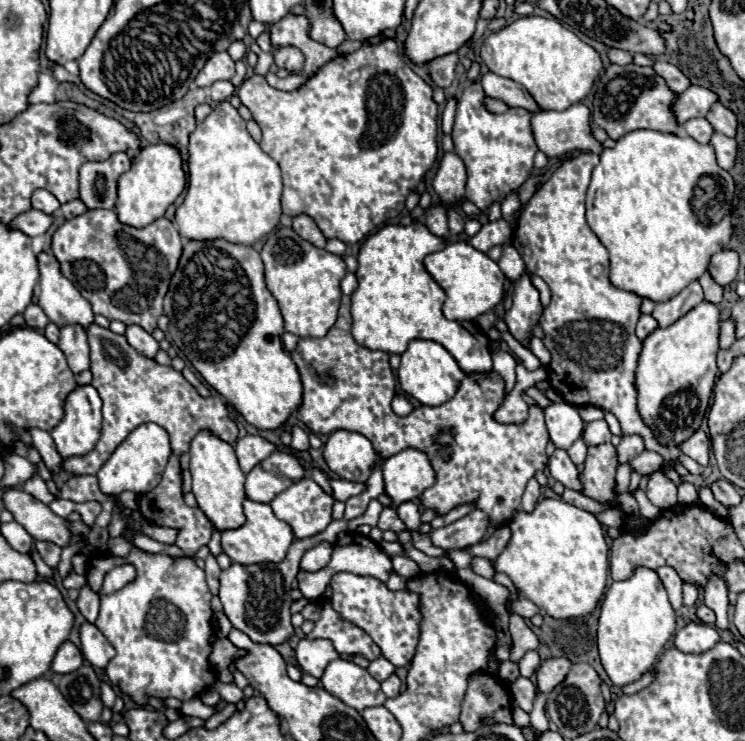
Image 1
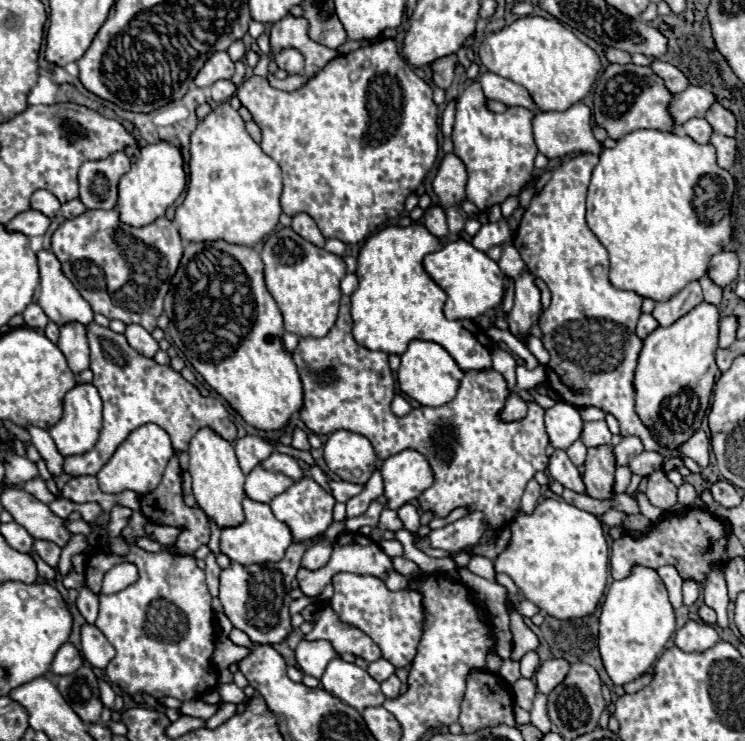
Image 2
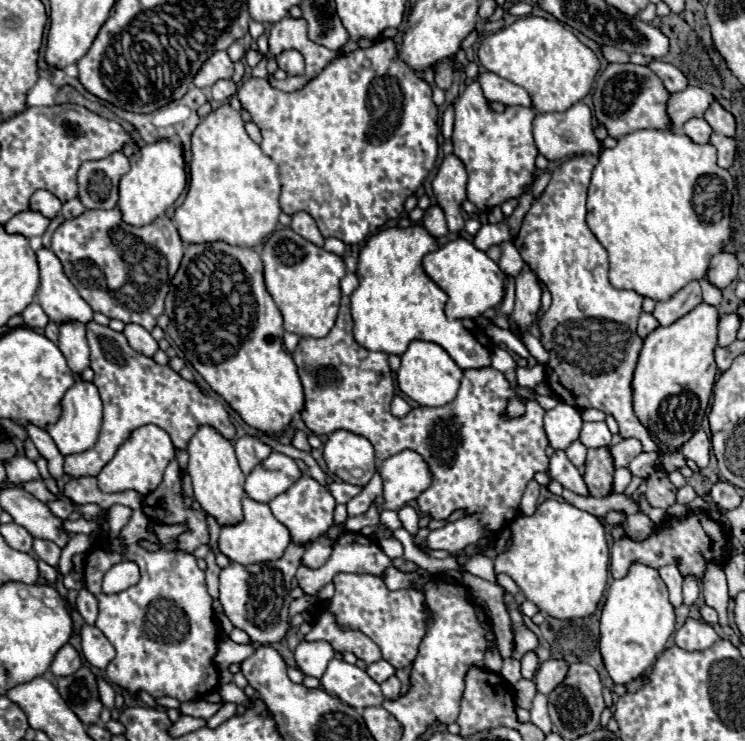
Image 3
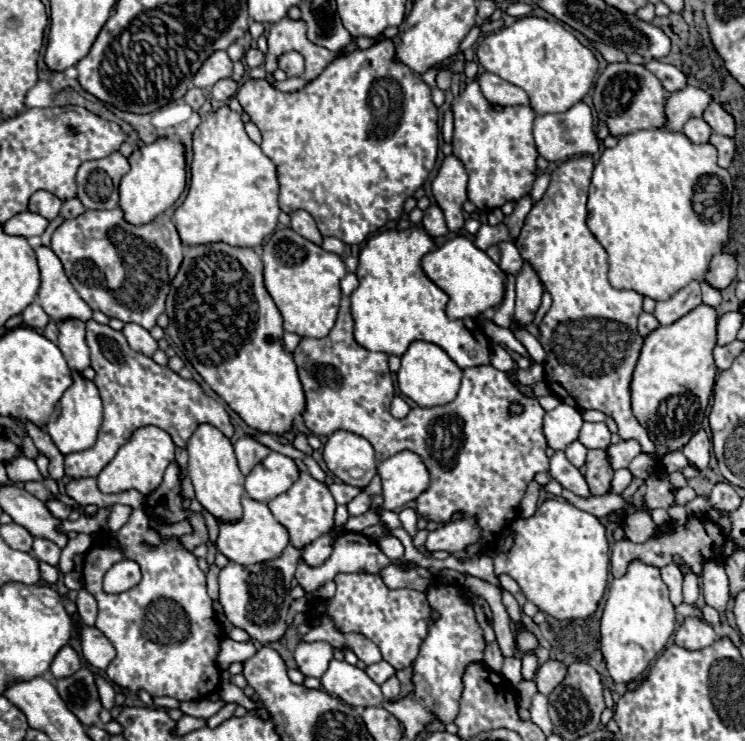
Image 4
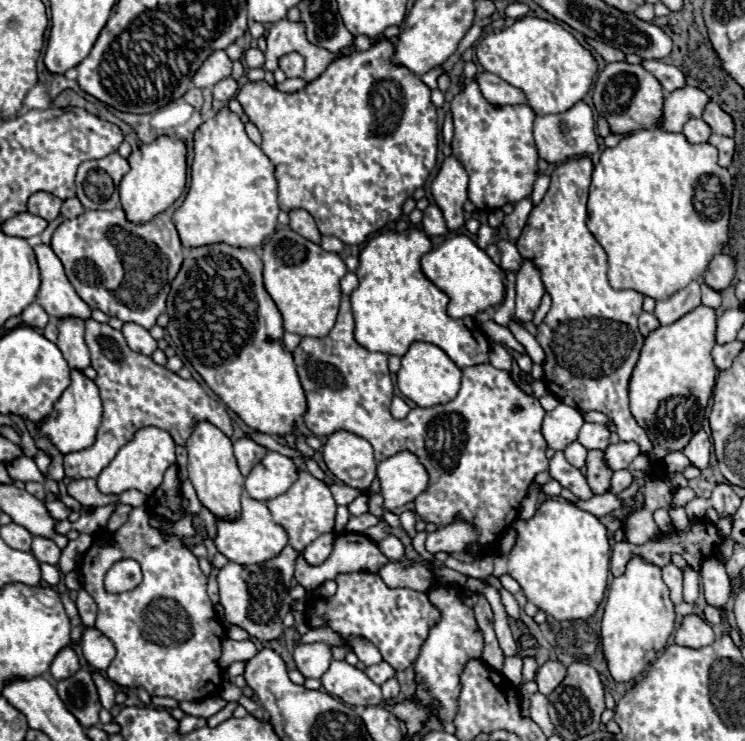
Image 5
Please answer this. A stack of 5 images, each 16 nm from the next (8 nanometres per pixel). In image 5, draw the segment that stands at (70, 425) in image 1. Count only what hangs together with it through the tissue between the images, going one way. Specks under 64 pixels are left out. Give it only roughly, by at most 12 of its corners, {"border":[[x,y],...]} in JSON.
{"border":[[96,382],[70,386],[38,430],[62,452],[94,444],[102,418]]}

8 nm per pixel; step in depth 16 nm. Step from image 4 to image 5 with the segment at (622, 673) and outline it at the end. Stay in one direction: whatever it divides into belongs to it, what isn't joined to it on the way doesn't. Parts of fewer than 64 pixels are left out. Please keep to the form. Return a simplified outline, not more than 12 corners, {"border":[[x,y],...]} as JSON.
{"border":[[632,556],[602,618],[612,678],[666,646],[674,604],[662,568]]}

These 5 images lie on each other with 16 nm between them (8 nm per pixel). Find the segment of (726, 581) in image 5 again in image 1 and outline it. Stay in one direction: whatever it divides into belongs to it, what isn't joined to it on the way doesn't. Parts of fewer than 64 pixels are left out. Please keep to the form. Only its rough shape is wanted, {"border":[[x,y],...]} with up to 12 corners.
{"border":[[710,574],[704,602],[716,626],[728,628],[728,588],[722,574]]}

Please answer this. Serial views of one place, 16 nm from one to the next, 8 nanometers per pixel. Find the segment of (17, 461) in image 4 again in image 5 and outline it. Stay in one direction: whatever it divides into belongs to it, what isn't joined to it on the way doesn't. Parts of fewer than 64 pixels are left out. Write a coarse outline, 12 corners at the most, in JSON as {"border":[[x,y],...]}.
{"border":[[20,456],[8,464],[8,474],[22,482],[44,482],[34,460]]}

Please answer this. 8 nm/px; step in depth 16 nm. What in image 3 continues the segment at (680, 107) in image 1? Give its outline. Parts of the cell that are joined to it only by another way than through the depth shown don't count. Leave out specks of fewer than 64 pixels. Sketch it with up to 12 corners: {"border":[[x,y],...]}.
{"border":[[688,86],[666,106],[668,128],[678,132],[690,118],[702,118],[714,98]]}

